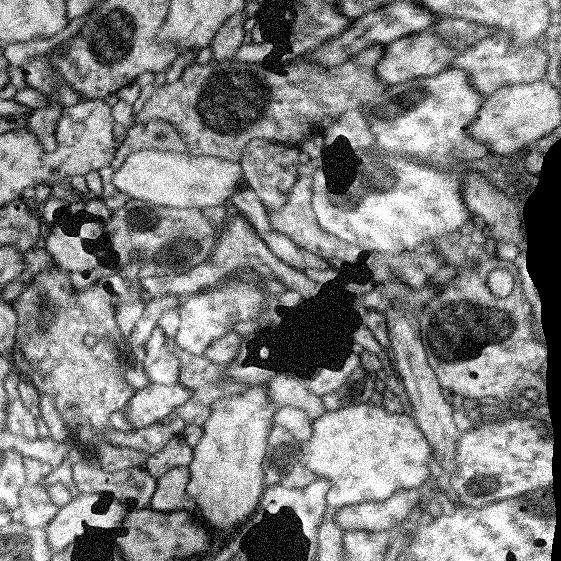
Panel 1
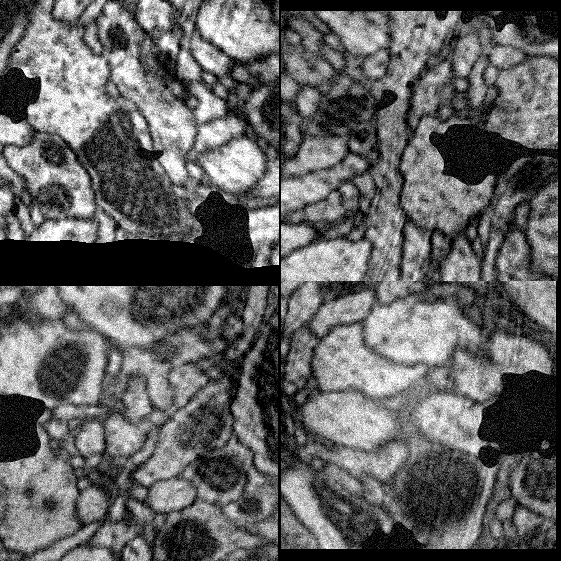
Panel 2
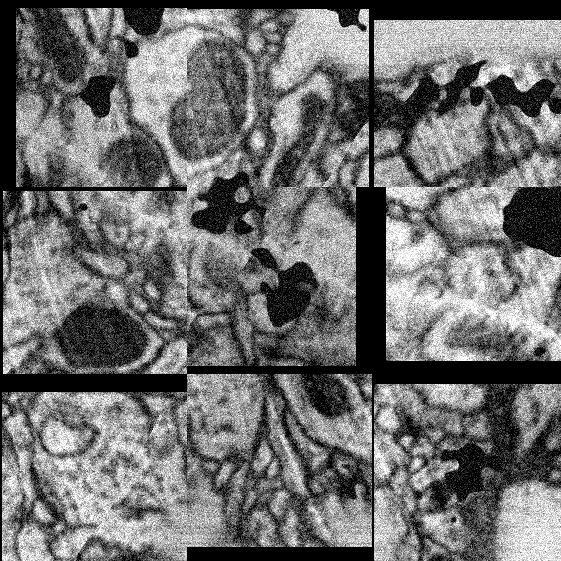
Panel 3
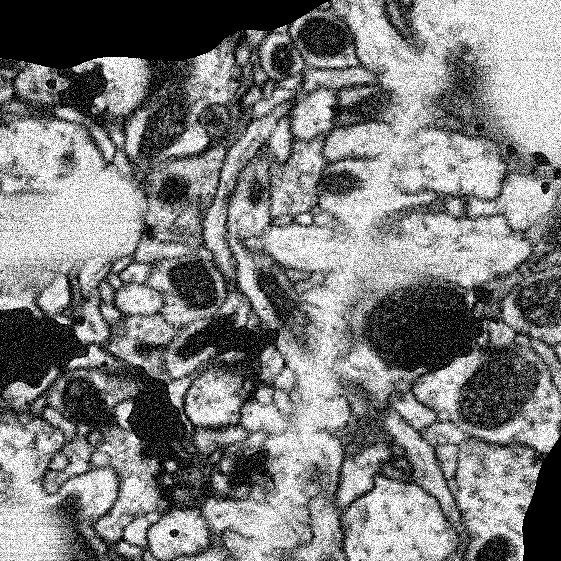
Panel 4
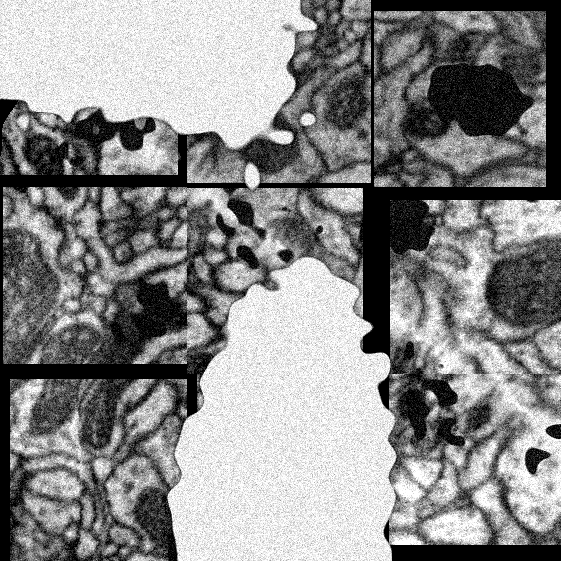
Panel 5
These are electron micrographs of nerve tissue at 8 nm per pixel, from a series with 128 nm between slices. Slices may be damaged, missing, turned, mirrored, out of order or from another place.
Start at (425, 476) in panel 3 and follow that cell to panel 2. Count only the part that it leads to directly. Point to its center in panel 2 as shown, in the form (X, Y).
(319, 153)

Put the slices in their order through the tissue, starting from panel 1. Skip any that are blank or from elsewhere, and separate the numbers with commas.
1, 5, 4, 2, 3

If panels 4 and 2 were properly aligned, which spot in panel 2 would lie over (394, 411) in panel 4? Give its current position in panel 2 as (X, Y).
(433, 45)

